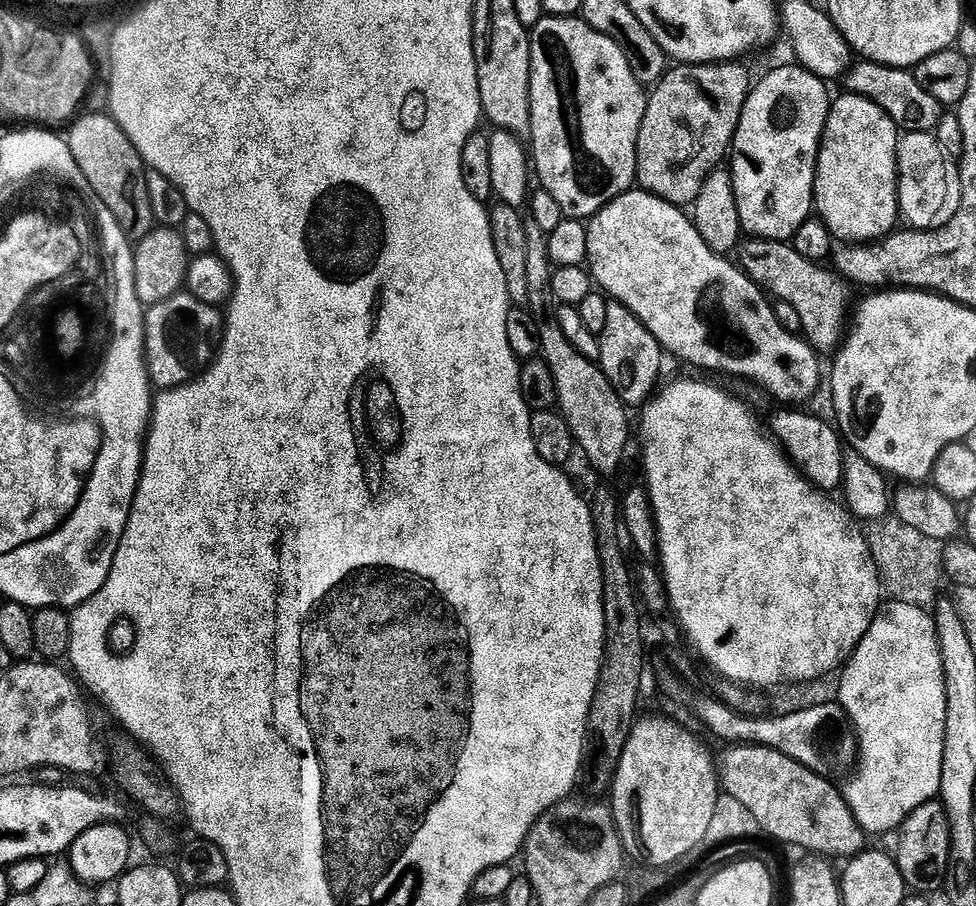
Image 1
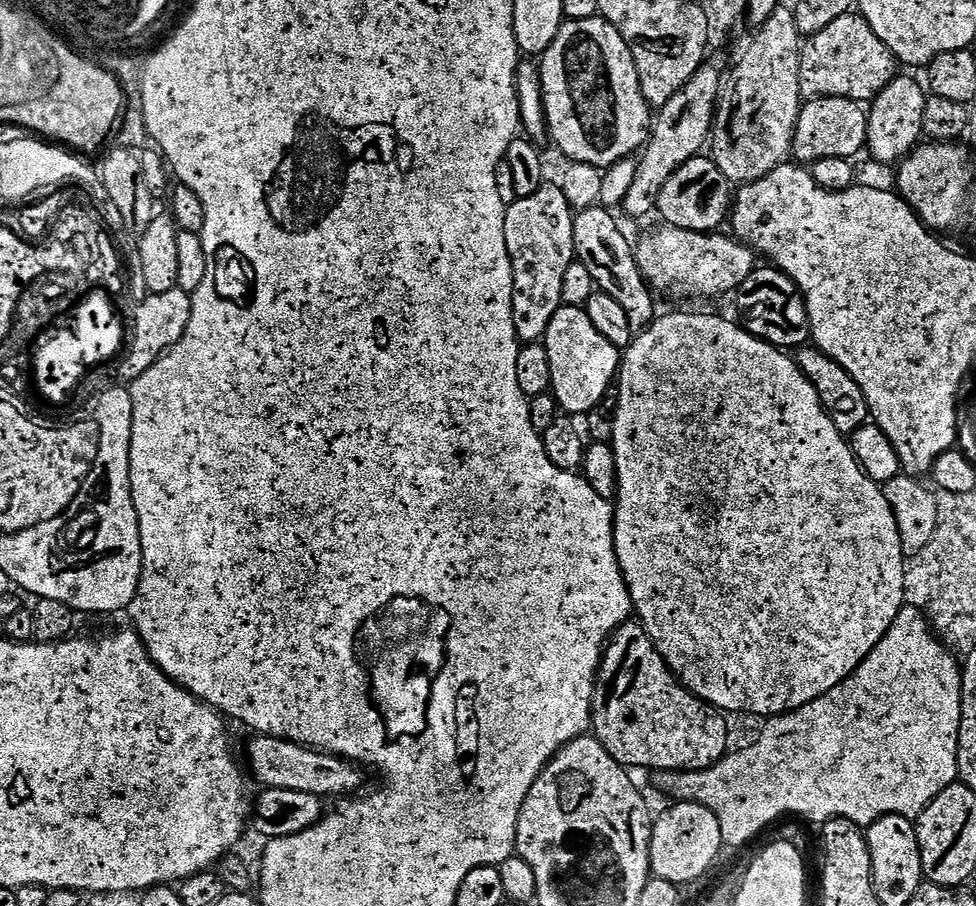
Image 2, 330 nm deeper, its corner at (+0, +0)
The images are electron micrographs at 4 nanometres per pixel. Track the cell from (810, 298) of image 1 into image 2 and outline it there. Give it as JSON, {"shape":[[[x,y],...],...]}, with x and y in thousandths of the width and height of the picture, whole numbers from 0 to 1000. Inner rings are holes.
{"shape":[[[718,170],[707,174],[694,190],[686,192],[686,201],[678,205],[678,214],[674,214],[672,234],[685,252],[711,254],[712,256],[733,256],[738,246],[747,242],[752,224],[752,205],[736,188],[734,178],[728,171]]]}

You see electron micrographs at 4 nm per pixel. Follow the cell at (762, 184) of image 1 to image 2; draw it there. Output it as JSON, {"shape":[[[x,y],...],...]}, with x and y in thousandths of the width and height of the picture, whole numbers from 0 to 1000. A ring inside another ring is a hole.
{"shape":[[[846,106],[829,109],[821,118],[811,167],[817,178],[831,183],[836,178],[846,174],[873,177],[881,167],[883,169],[886,167],[888,158],[889,124],[886,116],[880,110],[868,110],[862,106]]]}

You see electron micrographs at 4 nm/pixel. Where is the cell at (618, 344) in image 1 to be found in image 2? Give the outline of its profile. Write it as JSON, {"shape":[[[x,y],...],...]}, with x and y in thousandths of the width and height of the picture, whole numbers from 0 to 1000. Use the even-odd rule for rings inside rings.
{"shape":[[[618,227],[596,230],[589,235],[587,245],[589,286],[598,290],[605,298],[614,321],[625,325],[625,329],[632,330],[640,339],[641,347],[645,347],[649,363],[659,364],[673,352],[673,328],[664,317],[660,304],[654,298],[649,266],[643,266],[642,258],[635,253],[634,245],[627,238],[630,237]]]}

